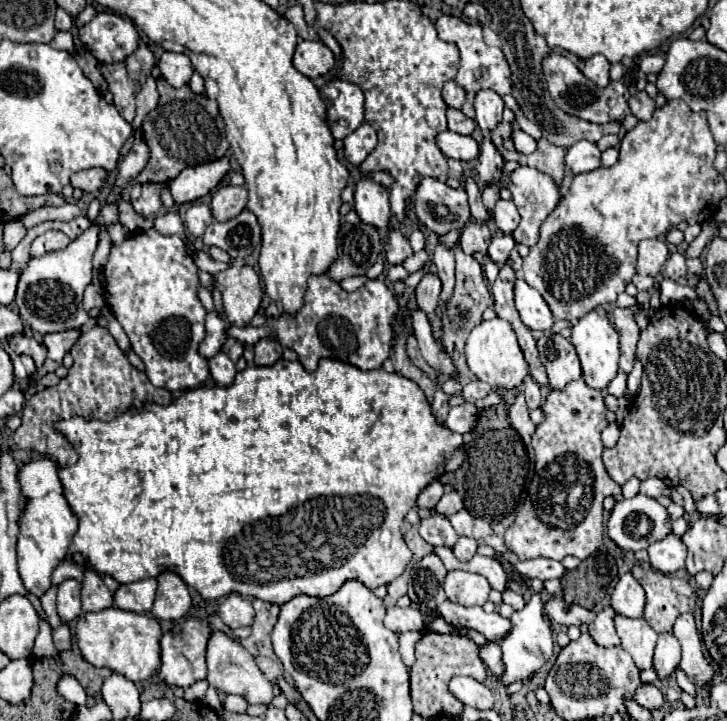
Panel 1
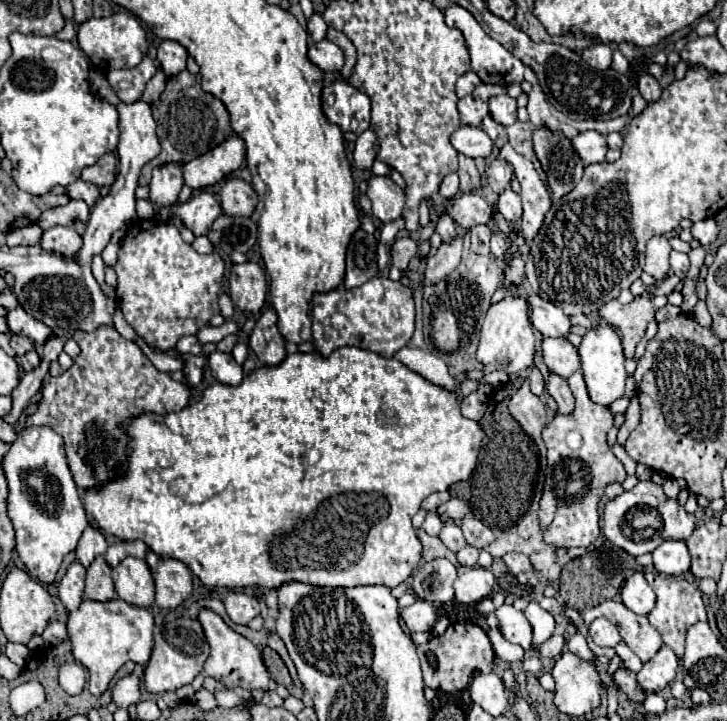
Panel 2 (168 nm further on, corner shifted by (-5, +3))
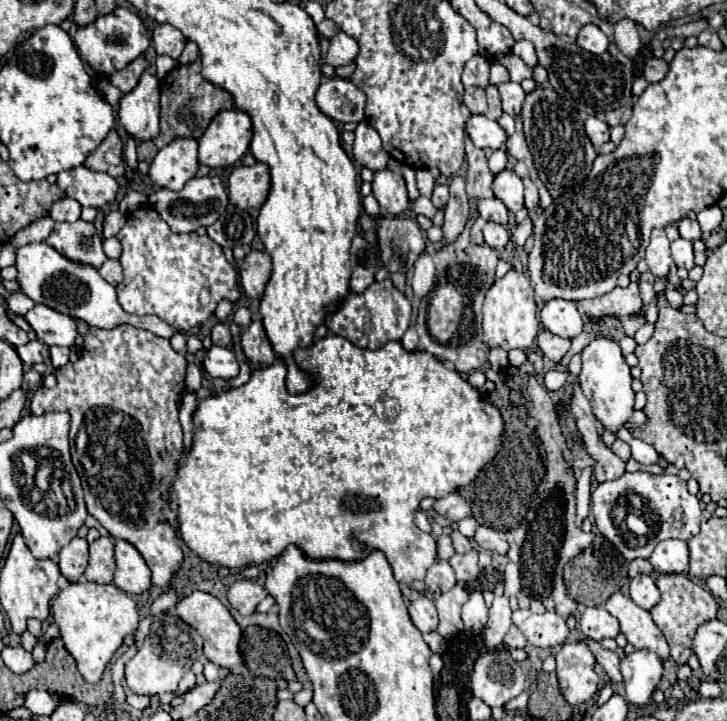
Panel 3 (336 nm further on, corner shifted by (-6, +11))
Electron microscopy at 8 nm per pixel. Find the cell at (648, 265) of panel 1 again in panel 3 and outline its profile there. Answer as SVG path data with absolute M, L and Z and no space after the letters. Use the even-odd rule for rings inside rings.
M654 229L652 231L652 239L650 245L646 247L646 263L648 263L648 271L654 277L666 277L670 267L674 265L674 259L670 255L670 241L664 233L664 229Z

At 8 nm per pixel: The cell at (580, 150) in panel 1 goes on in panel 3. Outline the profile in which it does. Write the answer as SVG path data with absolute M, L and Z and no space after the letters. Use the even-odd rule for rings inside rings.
M596 117L586 119L586 133L588 133L588 137L590 137L590 141L592 141L592 145L594 145L594 149L596 149L596 151L600 149L600 145L602 145L602 143L610 141L608 125L606 125L604 121L596 119Z

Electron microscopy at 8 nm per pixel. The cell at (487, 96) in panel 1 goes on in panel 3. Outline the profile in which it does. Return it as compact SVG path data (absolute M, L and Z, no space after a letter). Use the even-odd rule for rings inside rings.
M502 83L498 85L498 91L500 91L500 97L502 97L502 109L516 117L522 109L522 103L524 103L524 89L520 87L520 83Z

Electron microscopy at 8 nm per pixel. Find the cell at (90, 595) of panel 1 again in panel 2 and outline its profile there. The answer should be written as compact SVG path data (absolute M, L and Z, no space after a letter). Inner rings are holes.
M97 557L87 569L85 579L85 597L91 601L111 601L115 599L115 587L111 579L113 569L103 557Z

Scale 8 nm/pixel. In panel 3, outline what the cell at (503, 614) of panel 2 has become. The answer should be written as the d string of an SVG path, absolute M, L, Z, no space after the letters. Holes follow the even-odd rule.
M518 609L512 613L512 621L526 635L528 643L542 649L562 645L570 633L566 619L558 613L546 611L544 615L536 615L530 609Z

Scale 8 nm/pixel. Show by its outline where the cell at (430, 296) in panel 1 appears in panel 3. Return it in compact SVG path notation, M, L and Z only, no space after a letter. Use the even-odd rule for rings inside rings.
M456 175L452 177L450 181L450 197L448 197L448 203L444 207L444 225L442 225L442 231L444 231L444 239L442 243L452 243L456 241L456 237L462 233L466 221L468 221L468 195L466 195L466 179L462 175Z

